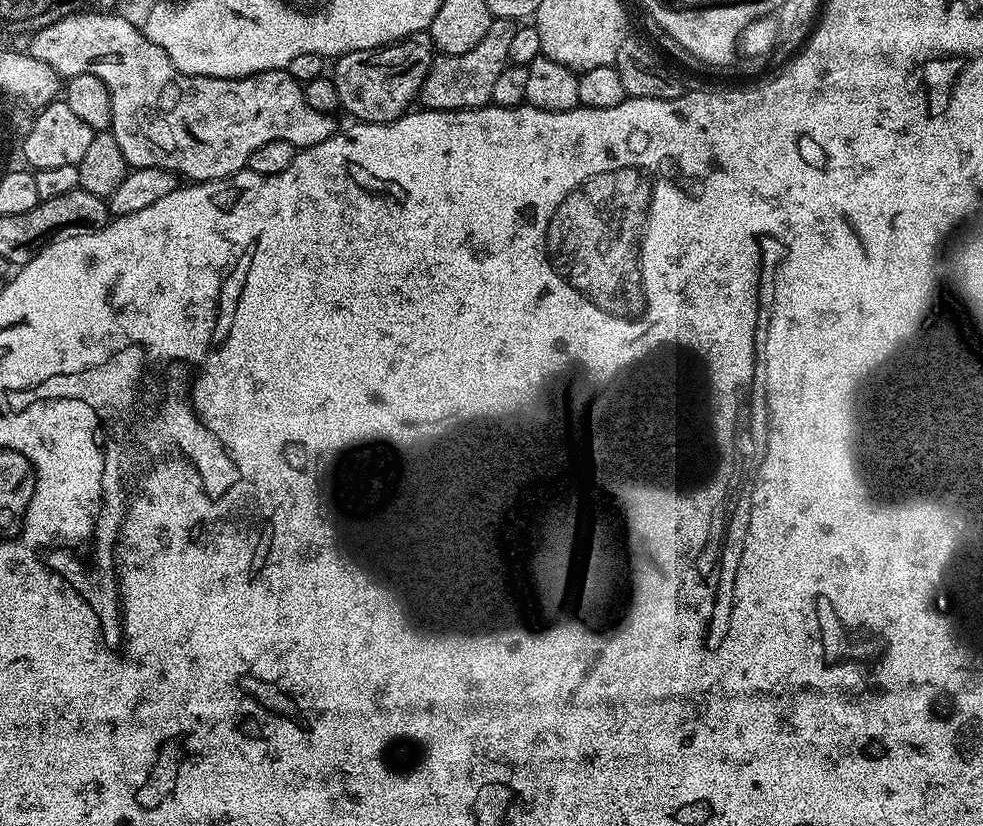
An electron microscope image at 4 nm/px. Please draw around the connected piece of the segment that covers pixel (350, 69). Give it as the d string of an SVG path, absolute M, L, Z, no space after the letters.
M415 32L413 36L383 44L380 48L358 50L339 57L335 61L336 69L333 72L331 69L330 79L338 90L340 108L366 124L389 124L398 119L413 107L419 97L433 55L431 36L427 32Z

